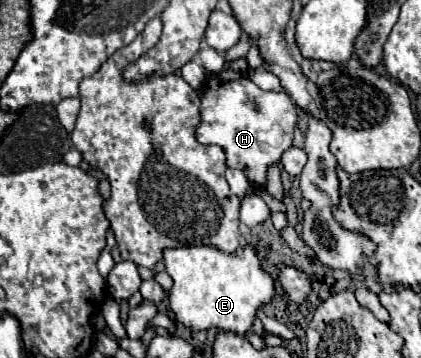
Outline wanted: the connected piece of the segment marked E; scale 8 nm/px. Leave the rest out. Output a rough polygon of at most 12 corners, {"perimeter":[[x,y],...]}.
{"perimeter":[[257,250],[163,252],[175,320],[245,334],[273,280]]}

